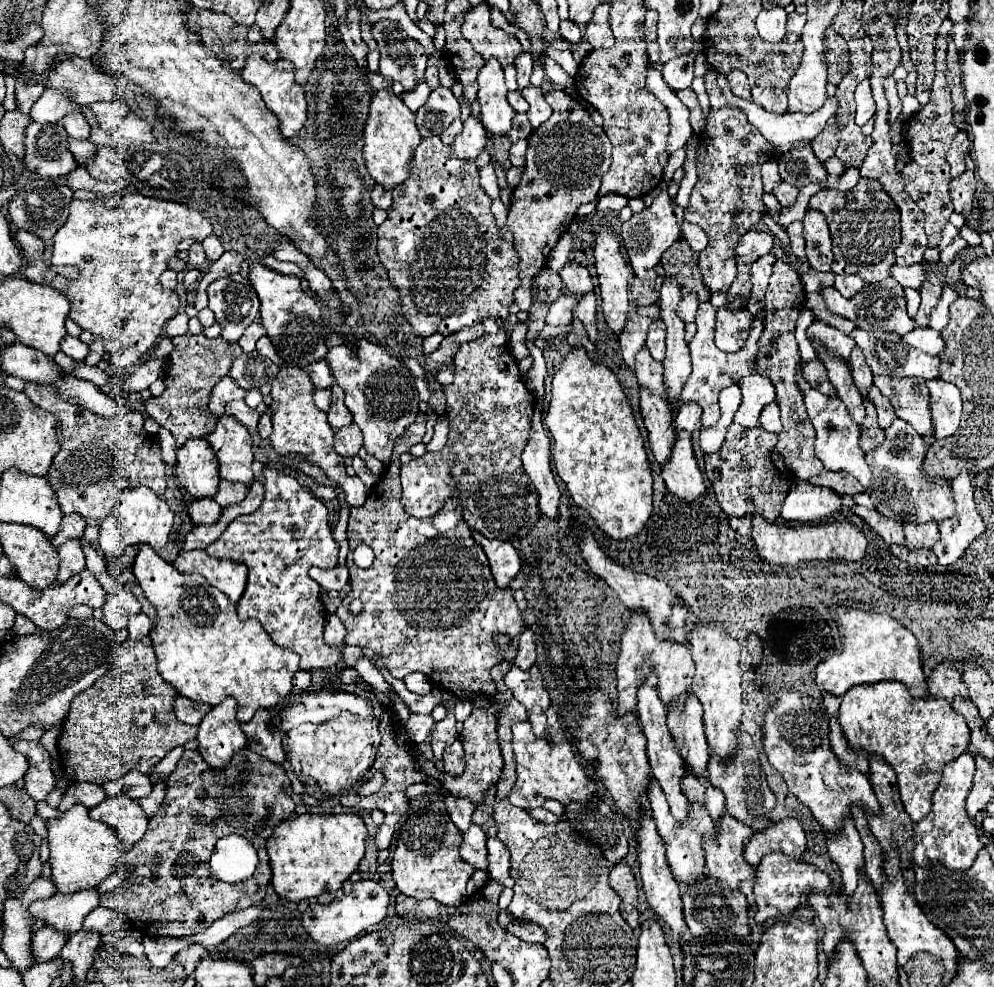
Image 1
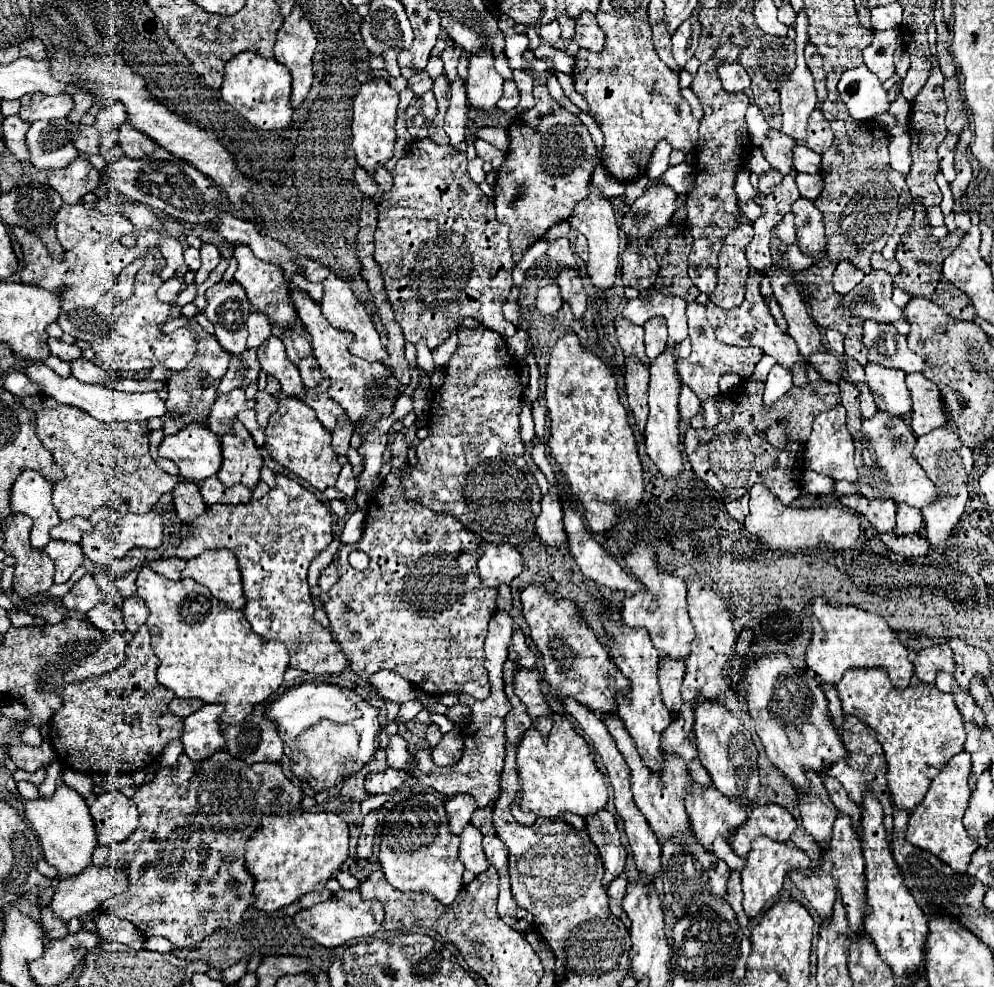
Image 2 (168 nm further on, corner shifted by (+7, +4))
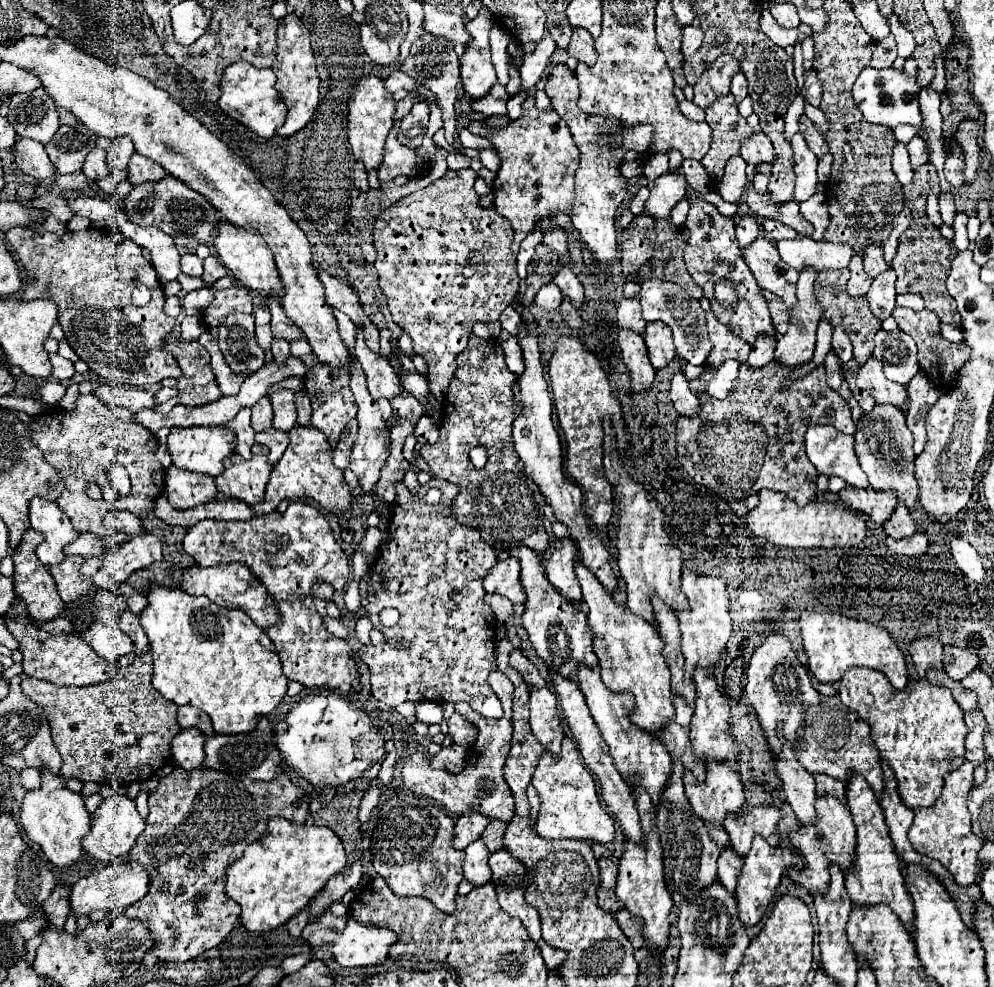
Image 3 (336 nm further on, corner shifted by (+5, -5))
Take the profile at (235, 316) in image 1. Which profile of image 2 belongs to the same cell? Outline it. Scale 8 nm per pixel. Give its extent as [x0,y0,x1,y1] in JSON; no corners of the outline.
[206,281,250,353]

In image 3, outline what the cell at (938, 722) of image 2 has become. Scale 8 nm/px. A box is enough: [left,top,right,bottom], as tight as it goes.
[838,668,964,808]

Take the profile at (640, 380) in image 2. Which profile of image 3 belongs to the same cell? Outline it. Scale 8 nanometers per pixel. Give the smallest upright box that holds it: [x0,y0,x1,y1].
[618,328,656,392]

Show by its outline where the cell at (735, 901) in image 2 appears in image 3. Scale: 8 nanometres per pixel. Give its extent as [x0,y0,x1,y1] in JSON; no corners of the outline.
[718,848,742,894]

